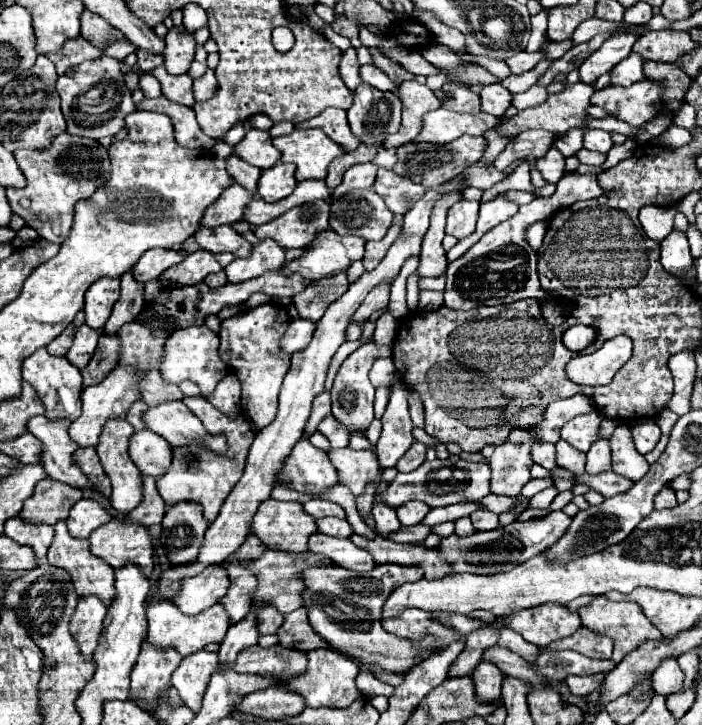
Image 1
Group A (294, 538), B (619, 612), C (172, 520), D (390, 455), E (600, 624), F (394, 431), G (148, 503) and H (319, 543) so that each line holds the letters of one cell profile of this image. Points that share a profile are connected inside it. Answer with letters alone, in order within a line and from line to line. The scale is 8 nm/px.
A
B E
C
D F
G
H

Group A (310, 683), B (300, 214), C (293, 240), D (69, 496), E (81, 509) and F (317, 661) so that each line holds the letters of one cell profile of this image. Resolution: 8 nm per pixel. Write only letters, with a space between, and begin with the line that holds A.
A F
B C
D
E

